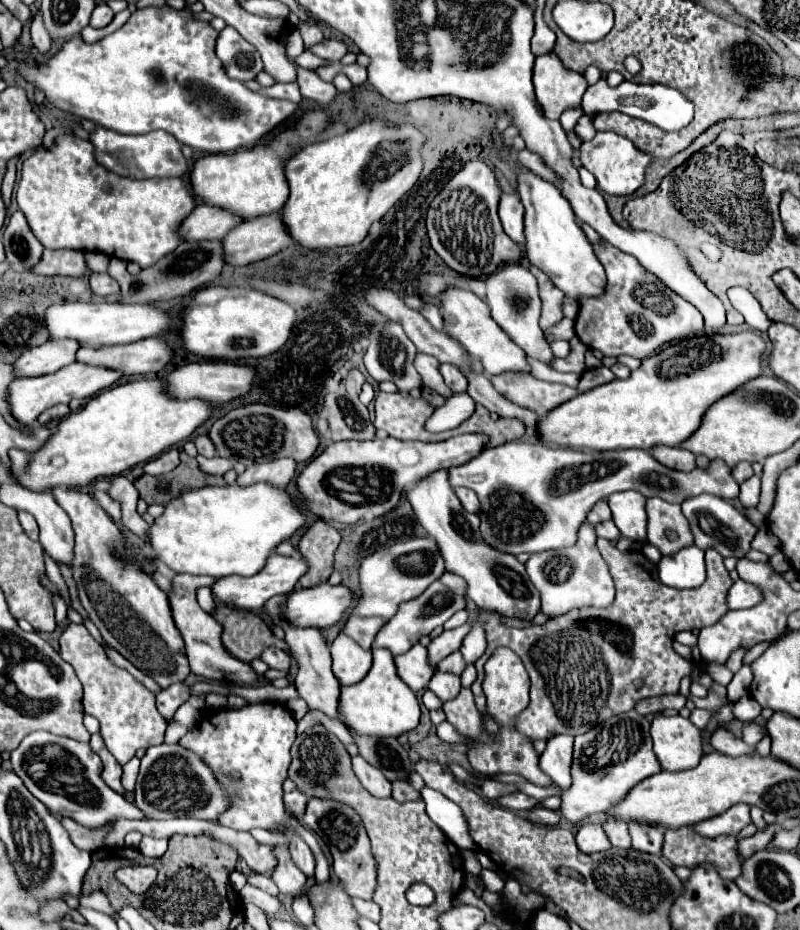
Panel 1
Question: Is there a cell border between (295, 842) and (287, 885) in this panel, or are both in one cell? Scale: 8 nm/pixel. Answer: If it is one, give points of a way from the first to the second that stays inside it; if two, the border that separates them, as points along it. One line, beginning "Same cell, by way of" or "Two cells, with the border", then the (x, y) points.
Two cells, with the border (288, 847), (294, 864), (297, 865), (300, 872), (304, 873), (306, 878)

